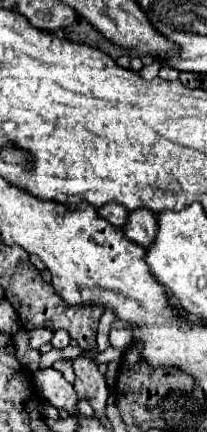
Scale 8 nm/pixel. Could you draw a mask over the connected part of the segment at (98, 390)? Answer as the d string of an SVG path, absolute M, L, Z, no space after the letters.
M76 357L72 361L72 367L76 373L74 389L78 393L78 399L88 399L96 415L102 415L108 399L108 387L104 375L98 371L98 365L90 357Z

